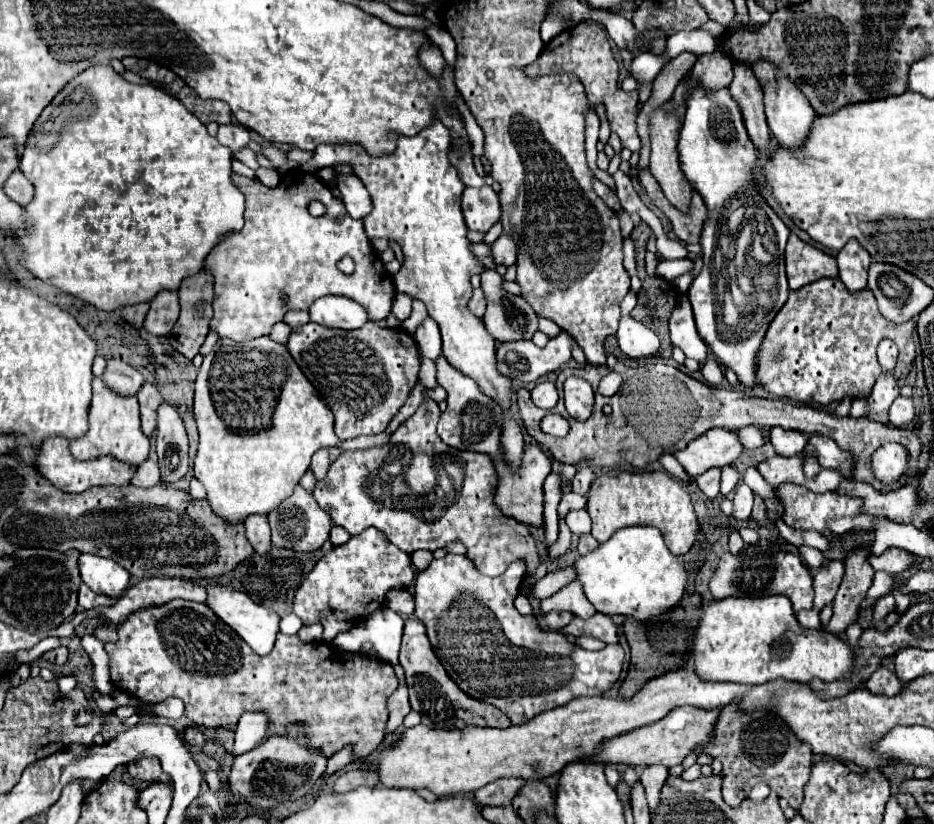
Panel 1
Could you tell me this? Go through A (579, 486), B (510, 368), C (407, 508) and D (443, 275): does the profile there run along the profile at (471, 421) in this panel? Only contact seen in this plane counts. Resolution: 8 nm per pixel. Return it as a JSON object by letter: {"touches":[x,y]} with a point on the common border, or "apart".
{"A":"apart","B":"apart","C":{"touches":[453,447]},"D":{"touches":[482,393]}}

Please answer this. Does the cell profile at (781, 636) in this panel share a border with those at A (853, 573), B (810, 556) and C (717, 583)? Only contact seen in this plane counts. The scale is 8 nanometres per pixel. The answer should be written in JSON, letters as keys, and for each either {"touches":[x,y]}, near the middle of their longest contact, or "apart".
{"A":{"touches":[826,631]},"B":"apart","C":{"touches":[762,596]}}

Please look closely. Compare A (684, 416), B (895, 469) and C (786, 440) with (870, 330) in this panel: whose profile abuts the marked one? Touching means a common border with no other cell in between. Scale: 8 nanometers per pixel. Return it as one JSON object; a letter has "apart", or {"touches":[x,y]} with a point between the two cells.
{"A":{"touches":[803,403]},"B":"apart","C":"apart"}

